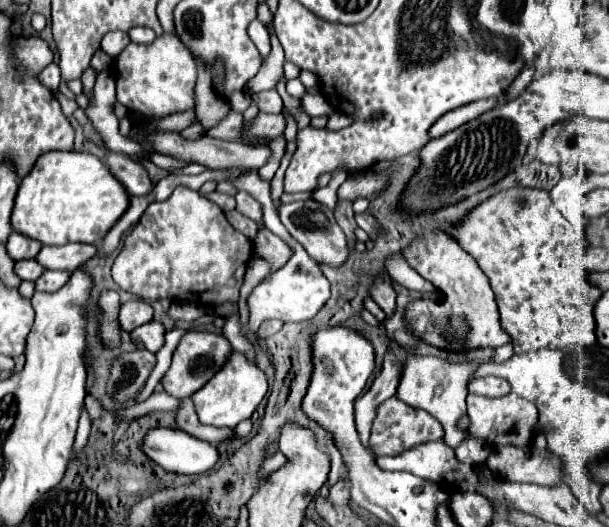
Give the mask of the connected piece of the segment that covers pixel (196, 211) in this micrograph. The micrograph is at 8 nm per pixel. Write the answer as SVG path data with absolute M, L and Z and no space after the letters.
M177 186L165 202L151 202L147 206L137 226L125 238L123 250L113 262L111 276L121 290L127 290L143 300L167 298L167 300L193 302L193 298L197 296L197 300L205 306L219 306L225 302L237 304L251 254L253 254L253 242L235 228L231 228L223 210L217 204L199 196L199 192L195 190Z

